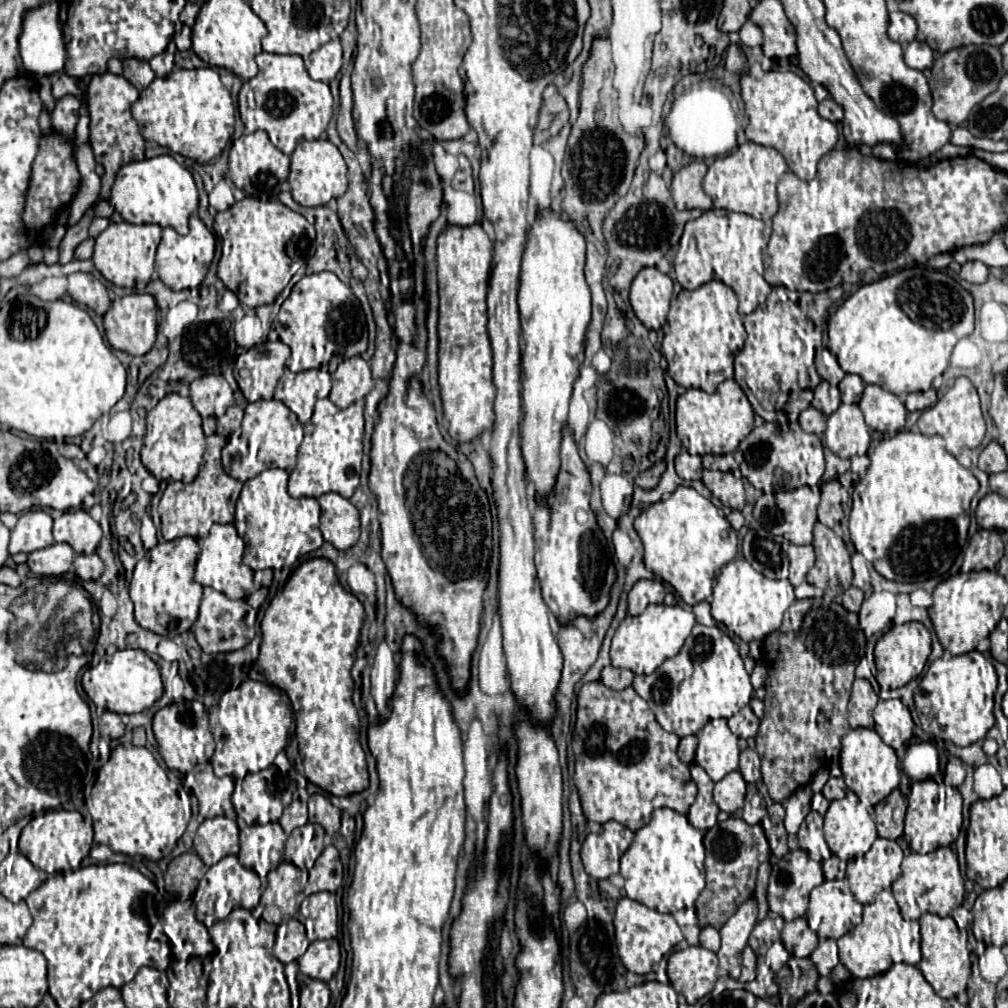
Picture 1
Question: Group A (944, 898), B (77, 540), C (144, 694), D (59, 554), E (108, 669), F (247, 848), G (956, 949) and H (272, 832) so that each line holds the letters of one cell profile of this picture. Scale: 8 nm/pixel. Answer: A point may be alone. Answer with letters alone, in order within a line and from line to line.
A
B
C E
D
F H
G

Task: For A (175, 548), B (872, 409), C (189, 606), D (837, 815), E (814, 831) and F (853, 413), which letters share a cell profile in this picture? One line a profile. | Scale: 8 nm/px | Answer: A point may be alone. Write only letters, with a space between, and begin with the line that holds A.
A C
B
D
E
F

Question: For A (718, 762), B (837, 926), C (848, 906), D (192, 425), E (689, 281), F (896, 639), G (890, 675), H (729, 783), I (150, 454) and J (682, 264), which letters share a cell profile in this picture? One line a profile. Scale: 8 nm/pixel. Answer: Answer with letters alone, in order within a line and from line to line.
A
B C
D I
E J
F G
H

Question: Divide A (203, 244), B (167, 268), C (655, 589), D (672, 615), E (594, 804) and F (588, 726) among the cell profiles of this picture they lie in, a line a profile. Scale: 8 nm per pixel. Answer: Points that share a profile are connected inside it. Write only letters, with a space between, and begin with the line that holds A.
A B
C
D
E F

